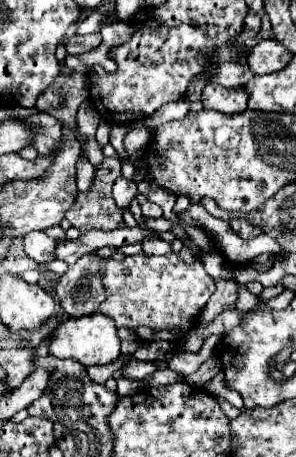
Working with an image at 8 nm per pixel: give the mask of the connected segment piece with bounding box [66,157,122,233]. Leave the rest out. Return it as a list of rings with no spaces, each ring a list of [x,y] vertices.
[[[104,159],[100,167],[96,167],[94,187],[88,193],[80,193],[76,199],[76,207],[68,211],[66,219],[72,227],[86,233],[90,229],[112,231],[122,221],[122,209],[112,199],[112,185],[120,175],[120,159]]]

